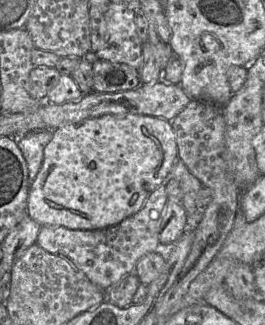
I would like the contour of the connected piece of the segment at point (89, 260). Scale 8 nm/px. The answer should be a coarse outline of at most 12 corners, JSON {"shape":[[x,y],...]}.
{"shape":[[156,188],[115,226],[41,226],[36,243],[107,291],[162,250]]}

